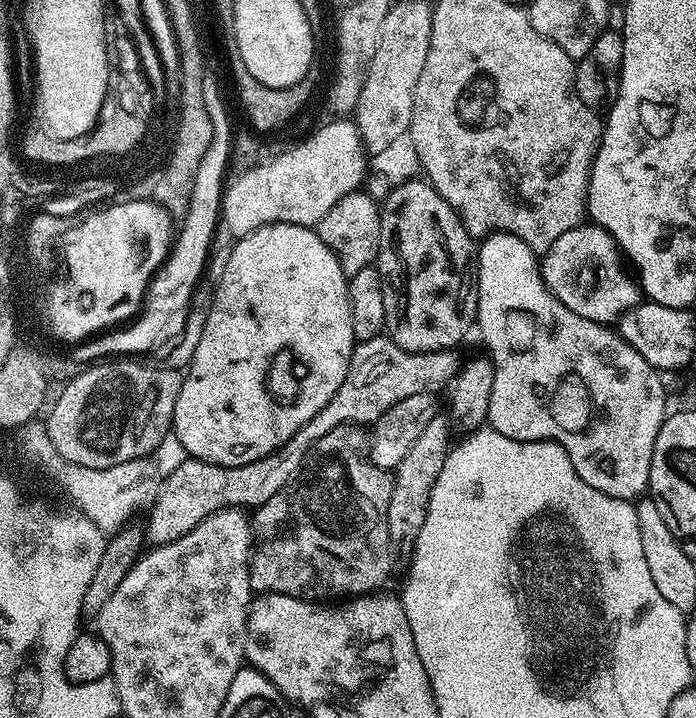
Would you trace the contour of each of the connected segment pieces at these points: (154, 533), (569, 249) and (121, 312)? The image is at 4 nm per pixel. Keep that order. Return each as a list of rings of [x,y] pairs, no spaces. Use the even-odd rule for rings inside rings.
[[[381,334],[361,340],[352,350],[350,366],[346,370],[346,378],[342,378],[342,386],[290,438],[281,448],[266,454],[266,458],[258,458],[254,462],[246,462],[242,466],[222,466],[211,464],[205,460],[186,458],[182,466],[162,482],[155,500],[150,505],[148,524],[146,523],[146,540],[149,545],[168,544],[171,540],[182,538],[196,524],[201,524],[210,514],[221,512],[223,508],[241,508],[255,510],[261,504],[270,502],[278,490],[289,487],[295,481],[306,457],[315,449],[316,443],[323,436],[328,436],[335,428],[345,426],[371,426],[376,419],[390,406],[402,402],[402,398],[411,398],[414,394],[432,392],[444,382],[451,381],[460,367],[461,357],[446,352],[411,352],[398,346],[387,335]]]
[[[585,222],[574,230],[566,230],[540,260],[540,273],[544,285],[566,306],[582,318],[596,324],[611,325],[620,319],[625,311],[641,303],[642,293],[637,281],[624,273],[626,269],[622,253],[616,241],[605,228]],[[621,260],[621,261],[620,261]]]
[[[121,199],[99,210],[101,212],[89,211],[80,224],[66,234],[64,257],[69,260],[72,272],[68,272],[68,280],[56,288],[56,328],[60,328],[59,339],[64,342],[84,342],[105,330],[115,329],[131,321],[143,305],[153,274],[167,260],[174,243],[172,215],[155,199]]]

